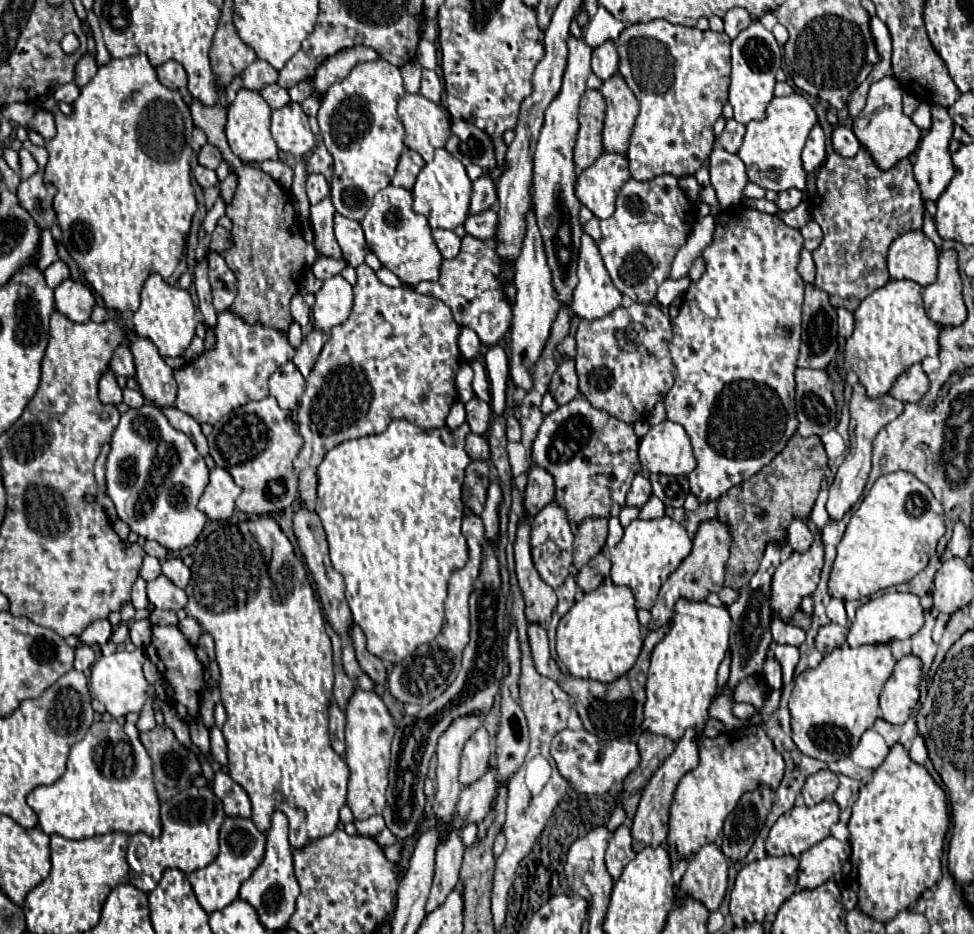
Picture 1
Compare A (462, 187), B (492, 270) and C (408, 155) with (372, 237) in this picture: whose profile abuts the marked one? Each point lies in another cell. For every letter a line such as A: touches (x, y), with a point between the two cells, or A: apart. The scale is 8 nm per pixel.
A: touches (419, 213)
B: touches (434, 281)
C: touches (401, 187)

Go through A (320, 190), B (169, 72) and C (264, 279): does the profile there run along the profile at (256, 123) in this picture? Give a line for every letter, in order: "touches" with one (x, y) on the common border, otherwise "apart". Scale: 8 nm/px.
A: apart
B: apart
C: touches (227, 138)

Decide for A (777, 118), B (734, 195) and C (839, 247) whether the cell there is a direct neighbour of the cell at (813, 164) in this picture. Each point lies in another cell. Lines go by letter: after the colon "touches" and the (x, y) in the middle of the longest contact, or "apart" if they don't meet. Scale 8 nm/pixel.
A: touches (803, 148)
B: apart
C: touches (820, 165)

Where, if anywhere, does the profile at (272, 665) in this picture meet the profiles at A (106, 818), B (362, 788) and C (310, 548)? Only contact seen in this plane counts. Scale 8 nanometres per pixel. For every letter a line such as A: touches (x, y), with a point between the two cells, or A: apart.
A: apart
B: touches (349, 778)
C: touches (322, 609)

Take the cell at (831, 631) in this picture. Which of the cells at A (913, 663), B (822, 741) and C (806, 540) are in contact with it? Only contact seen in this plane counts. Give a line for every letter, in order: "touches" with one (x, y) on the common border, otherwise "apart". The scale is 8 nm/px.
A: apart
B: touches (833, 648)
C: apart

